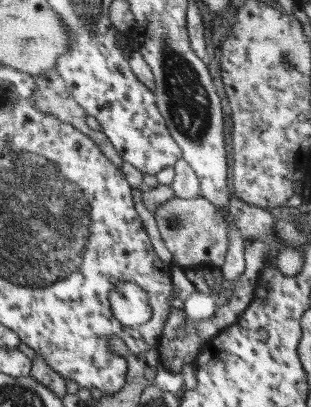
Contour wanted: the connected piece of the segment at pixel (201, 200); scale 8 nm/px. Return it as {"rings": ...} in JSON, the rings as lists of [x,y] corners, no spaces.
{"rings":[[[203,194],[196,198],[174,199],[164,203],[164,206],[154,213],[157,228],[165,247],[174,257],[173,263],[187,269],[191,267],[222,267],[230,251],[230,222],[226,212]]]}

